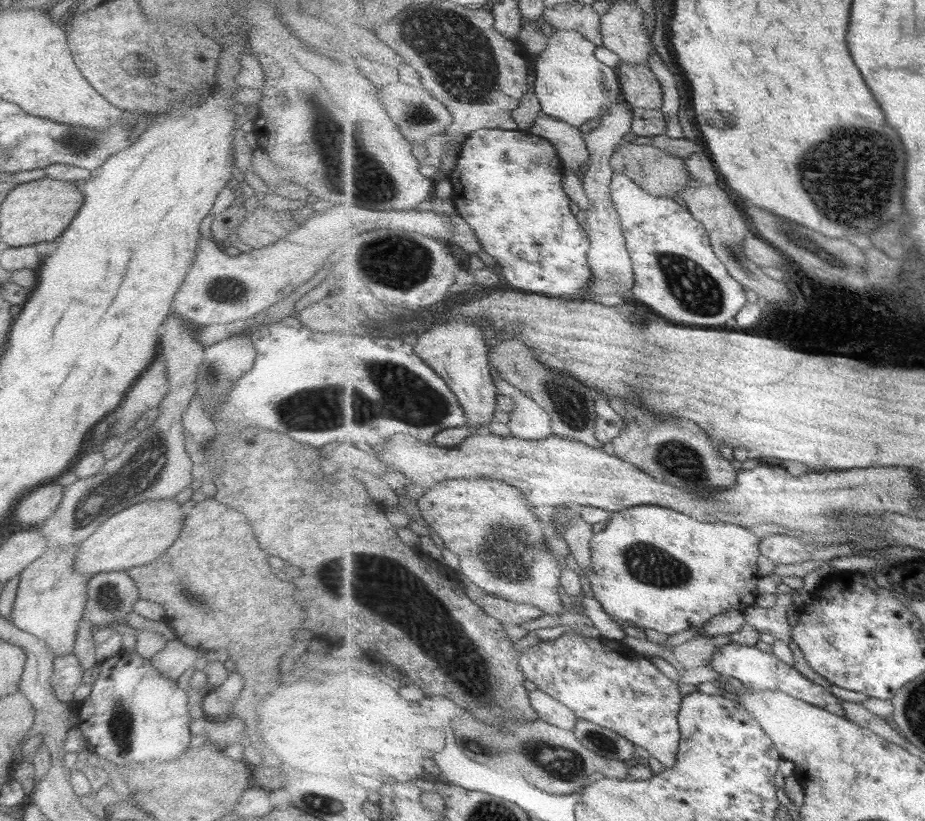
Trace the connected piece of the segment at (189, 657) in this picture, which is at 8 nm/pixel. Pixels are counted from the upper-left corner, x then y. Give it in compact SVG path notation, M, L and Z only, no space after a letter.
M180 639L169 640L167 645L151 658L156 670L171 679L178 680L179 676L188 668L195 666L198 660L198 651Z

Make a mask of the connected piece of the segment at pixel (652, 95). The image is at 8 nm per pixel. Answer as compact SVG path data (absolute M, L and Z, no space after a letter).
M620 62L618 66L625 100L634 107L660 109L665 91L658 75L646 65Z

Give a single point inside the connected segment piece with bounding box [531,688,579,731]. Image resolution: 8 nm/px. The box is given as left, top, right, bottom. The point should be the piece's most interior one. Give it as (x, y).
(550, 709)

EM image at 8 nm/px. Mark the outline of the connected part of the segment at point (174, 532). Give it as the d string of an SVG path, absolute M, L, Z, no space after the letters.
M146 500L136 506L130 506L106 520L96 532L94 542L88 536L84 544L76 552L74 570L80 574L94 576L101 572L128 571L134 567L142 567L156 561L160 554L180 536L187 517L188 508L170 500Z

